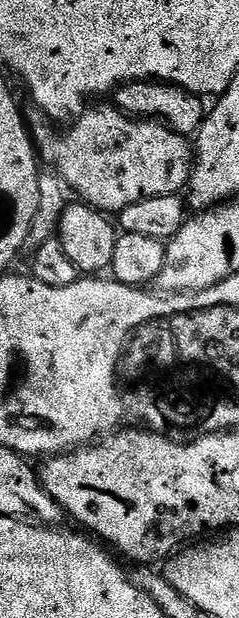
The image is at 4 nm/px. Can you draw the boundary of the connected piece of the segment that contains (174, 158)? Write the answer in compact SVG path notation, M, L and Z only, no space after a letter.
M116 106L108 107L93 109L90 107L82 111L72 125L74 128L66 136L60 136L49 128L34 127L31 135L39 149L40 159L44 163L46 160L53 167L50 169L60 176L74 193L77 191L81 195L78 197L84 203L106 214L120 214L127 206L143 202L147 198L184 193L189 183L189 176L193 172L194 145L178 132L171 131L166 124L159 124L156 120L139 120L126 116Z

